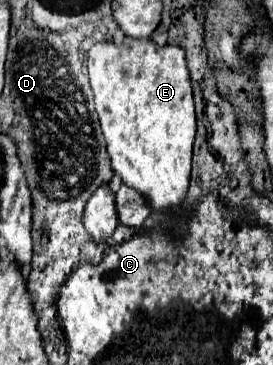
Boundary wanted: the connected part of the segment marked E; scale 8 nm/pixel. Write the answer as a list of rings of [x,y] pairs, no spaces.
[[[130,36],[122,44],[100,40],[88,50],[88,70],[114,172],[126,186],[144,194],[154,210],[178,206],[188,192],[196,136],[184,48],[170,44],[160,48],[150,38]]]

